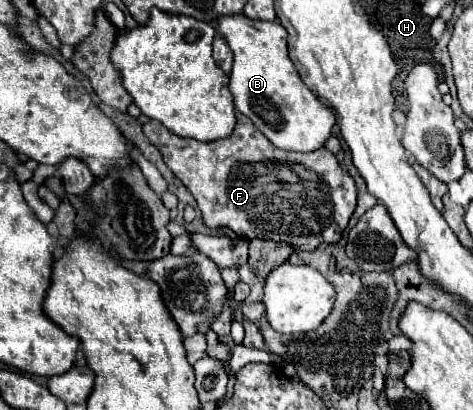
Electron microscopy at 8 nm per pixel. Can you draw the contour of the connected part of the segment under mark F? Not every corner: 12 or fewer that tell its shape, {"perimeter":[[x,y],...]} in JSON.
{"perimeter":[[244,115],[202,143],[142,125],[212,229],[338,243],[354,179]]}

